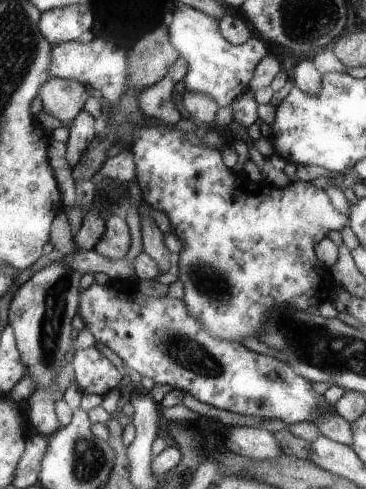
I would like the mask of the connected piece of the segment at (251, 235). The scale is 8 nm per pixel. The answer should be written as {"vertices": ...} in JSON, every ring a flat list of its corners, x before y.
{"vertices":[[150,118,149,122,139,123,137,127,133,127,133,141,128,146,133,154,133,161,135,161,136,175,134,181,141,189,142,200,147,204,148,209,165,213,169,223,171,223,171,231,183,241,183,249,175,267,175,274,177,279,183,283,184,295,181,301,186,302,187,311,201,323,203,329,215,334,215,337,236,342,246,340,247,337,259,337,259,333,263,333,263,321,265,321,267,313,271,313,271,307,281,305,281,303,298,307,299,311,307,312,309,315,319,315,319,291,321,291,323,285,329,283,331,273,329,273,329,267,315,259,313,249,319,245,321,239,327,237,328,232,343,231,348,226,350,218,333,206,326,190,311,184,311,182,291,181,287,189,277,189,277,187,272,187,266,182,250,181,248,177,236,174,223,163,218,148,212,148,202,143,196,146,186,143,185,135,187,134,183,128,179,128,179,124,166,123,156,118]]}

